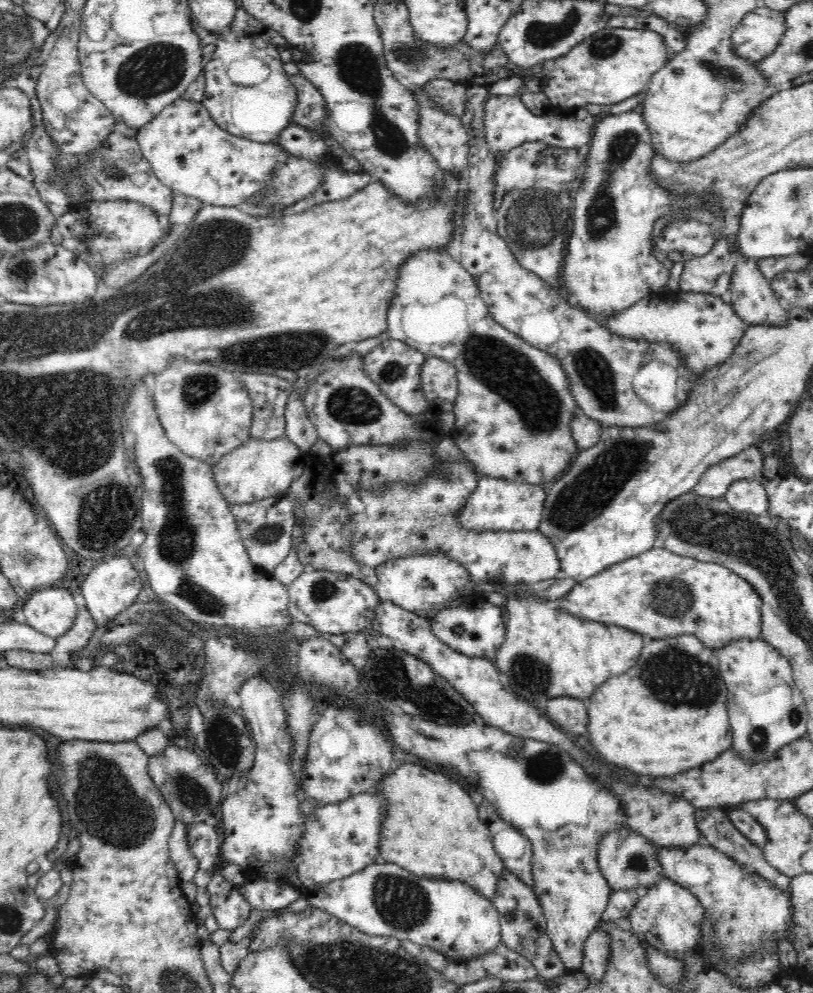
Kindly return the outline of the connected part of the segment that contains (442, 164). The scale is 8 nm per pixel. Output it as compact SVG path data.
M423 86L420 90L416 90L414 95L418 99L420 112L418 139L420 139L422 148L426 148L432 153L440 172L449 172L459 178L468 175L469 136L462 120L443 112L440 107L436 107L434 102L425 95Z

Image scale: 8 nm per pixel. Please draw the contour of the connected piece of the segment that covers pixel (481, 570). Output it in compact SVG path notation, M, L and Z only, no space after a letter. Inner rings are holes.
M473 463L452 464L448 482L422 482L420 485L389 485L382 493L348 490L345 498L353 522L350 534L354 559L370 568L385 563L386 559L444 551L466 567L473 585L536 583L561 576L560 559L556 547L539 530L508 532L466 531L460 524L460 512L470 494L476 490L480 476Z

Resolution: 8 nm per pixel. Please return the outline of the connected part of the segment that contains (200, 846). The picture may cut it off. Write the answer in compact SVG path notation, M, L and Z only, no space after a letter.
M202 822L194 823L188 829L188 842L191 851L198 859L199 868L212 870L216 860L221 856L221 840L218 839L216 827Z

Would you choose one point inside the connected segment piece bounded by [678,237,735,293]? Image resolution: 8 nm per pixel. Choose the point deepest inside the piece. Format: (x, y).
(699, 274)

